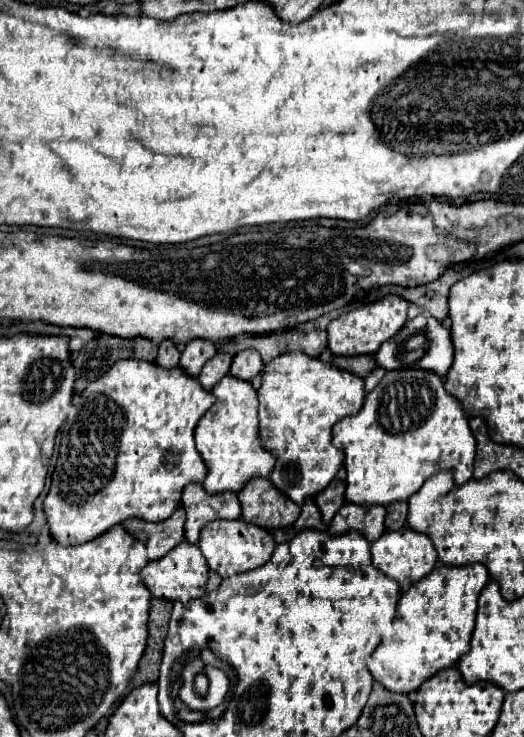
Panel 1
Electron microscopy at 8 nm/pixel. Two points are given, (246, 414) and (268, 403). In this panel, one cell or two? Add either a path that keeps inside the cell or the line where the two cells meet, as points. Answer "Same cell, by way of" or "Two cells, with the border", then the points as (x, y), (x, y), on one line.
Two cells, with the border (257, 391), (260, 444), (265, 451), (268, 451), (275, 457), (275, 466), (269, 478)

